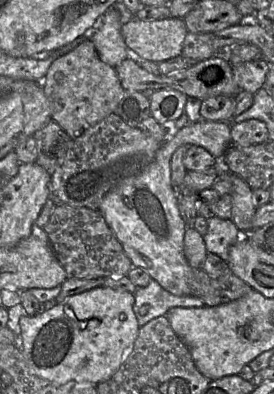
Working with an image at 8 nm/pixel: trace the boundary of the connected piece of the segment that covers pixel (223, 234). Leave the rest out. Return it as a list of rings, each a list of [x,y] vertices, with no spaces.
[[[215,215],[207,219],[208,229],[203,236],[208,252],[215,253],[227,262],[230,247],[241,239],[242,232],[232,219],[222,219]]]

